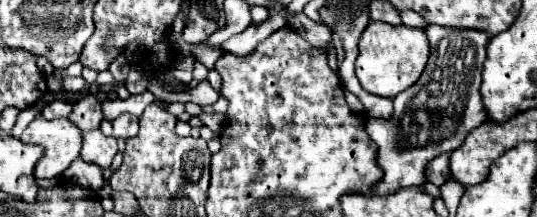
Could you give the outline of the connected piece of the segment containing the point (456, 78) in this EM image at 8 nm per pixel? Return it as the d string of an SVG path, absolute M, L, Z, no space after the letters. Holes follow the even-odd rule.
M427 26L425 34L431 44L431 56L419 82L395 98L395 114L391 120L367 118L365 130L379 146L379 166L385 170L383 180L371 188L371 194L389 194L407 186L421 186L427 182L425 170L429 162L443 154L453 152L463 144L465 136L481 126L485 118L485 106L481 106L481 66L485 62L485 46L489 34L481 30L465 30L451 26ZM445 38L445 54L441 44ZM417 98L423 98L423 106L417 106ZM417 112L427 112L419 116Z

